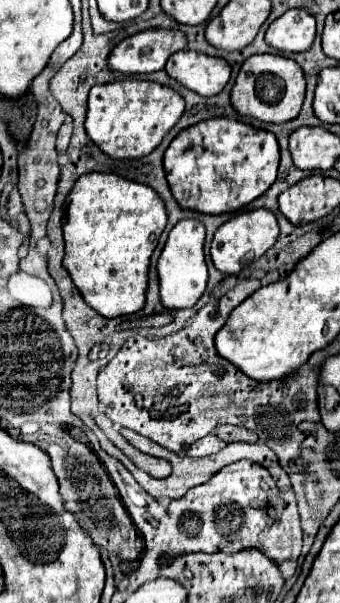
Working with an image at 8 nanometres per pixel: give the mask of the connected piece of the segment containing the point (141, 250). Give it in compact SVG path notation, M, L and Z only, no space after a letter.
M86 173L82 175L66 199L64 241L68 269L74 285L80 289L84 301L102 317L120 317L136 313L144 307L148 289L148 267L152 251L166 227L166 209L162 197L144 183L130 181L116 173Z

